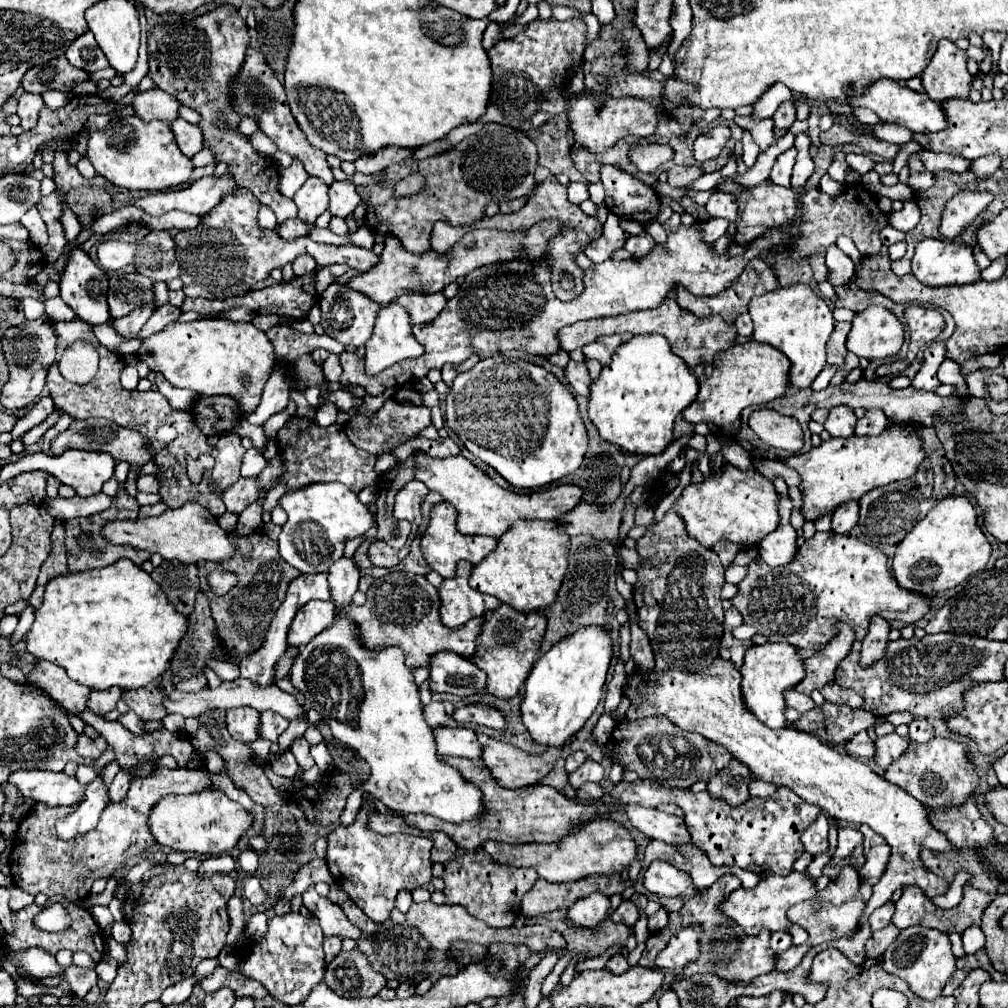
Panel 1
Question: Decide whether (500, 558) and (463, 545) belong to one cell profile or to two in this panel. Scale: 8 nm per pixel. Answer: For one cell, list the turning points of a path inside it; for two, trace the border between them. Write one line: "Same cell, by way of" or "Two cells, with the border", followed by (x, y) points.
Two cells, with the border (473, 565), (479, 564), (484, 558), (486, 558), (486, 556), (488, 556), (488, 554), (491, 554), (496, 549), (497, 539)

